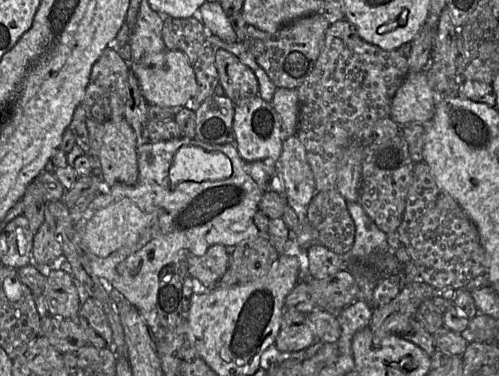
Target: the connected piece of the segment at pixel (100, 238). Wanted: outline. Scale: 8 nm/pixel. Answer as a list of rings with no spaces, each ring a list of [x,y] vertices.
[[[178,138],[167,141],[148,142],[138,148],[138,181],[134,185],[116,182],[112,186],[104,187],[90,202],[84,211],[82,218],[76,222],[76,230],[81,238],[82,249],[87,255],[94,274],[101,280],[107,281],[114,289],[120,292],[146,322],[152,336],[157,342],[161,337],[162,328],[156,313],[156,302],[160,284],[159,274],[162,268],[172,264],[180,257],[188,255],[203,255],[213,245],[235,247],[240,243],[260,236],[260,232],[254,223],[254,215],[259,210],[258,203],[263,193],[269,189],[270,181],[275,178],[276,168],[267,165],[263,161],[247,162],[239,154],[234,144],[214,145],[207,144],[196,138]]]

